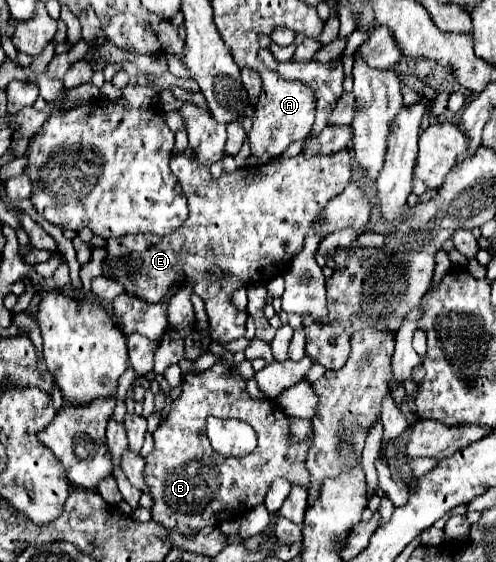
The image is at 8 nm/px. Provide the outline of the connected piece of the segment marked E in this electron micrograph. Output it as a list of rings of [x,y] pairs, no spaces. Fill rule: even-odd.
[[[187,148],[181,154],[171,158],[171,172],[177,176],[179,184],[187,188],[189,202],[189,218],[187,222],[167,236],[155,234],[131,234],[121,238],[107,240],[107,260],[115,260],[113,280],[123,284],[127,294],[135,294],[147,302],[159,302],[163,294],[167,294],[173,286],[183,286],[193,280],[195,294],[207,294],[207,312],[211,338],[217,342],[229,342],[245,336],[245,320],[247,312],[239,312],[231,296],[239,288],[247,288],[255,282],[269,282],[271,278],[283,274],[291,260],[301,252],[305,232],[311,228],[311,222],[323,210],[329,198],[337,196],[345,190],[347,182],[351,182],[351,156],[347,150],[331,154],[331,156],[303,156],[297,154],[293,158],[281,156],[261,166],[239,168],[233,174],[223,172],[217,180],[211,176],[207,166],[199,166],[195,152]],[[219,266],[223,276],[213,276],[209,270]]]

